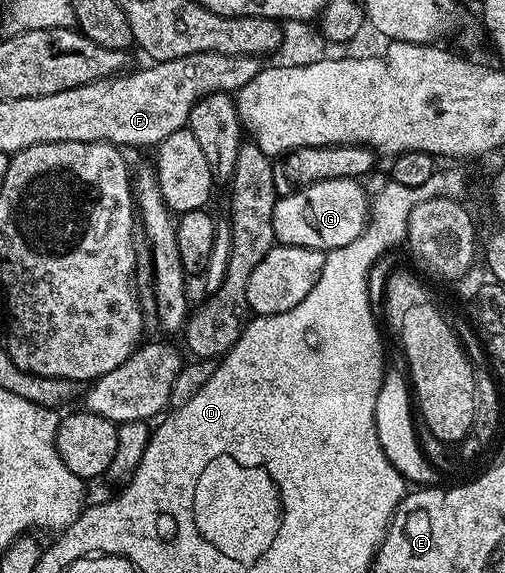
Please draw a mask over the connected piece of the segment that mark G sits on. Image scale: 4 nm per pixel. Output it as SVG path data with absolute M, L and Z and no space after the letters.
M355 178L323 180L323 184L311 184L294 194L278 197L273 213L274 239L282 246L302 246L326 252L349 246L370 225L370 203L371 198L366 194L364 185Z

